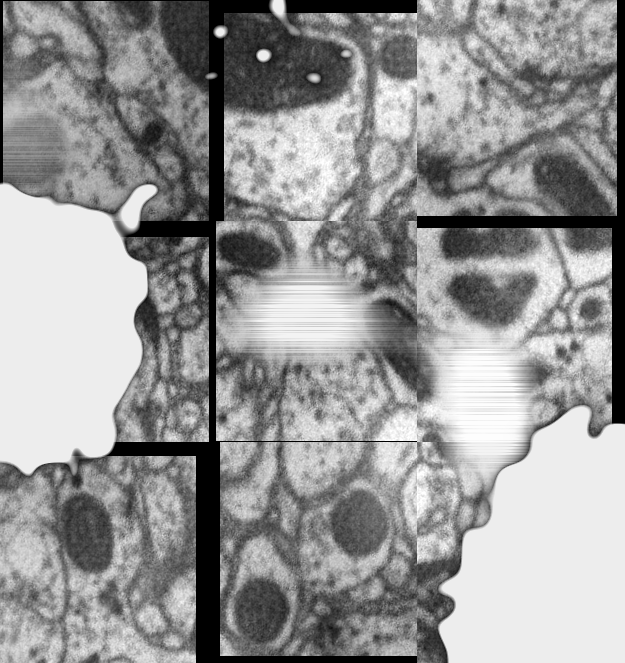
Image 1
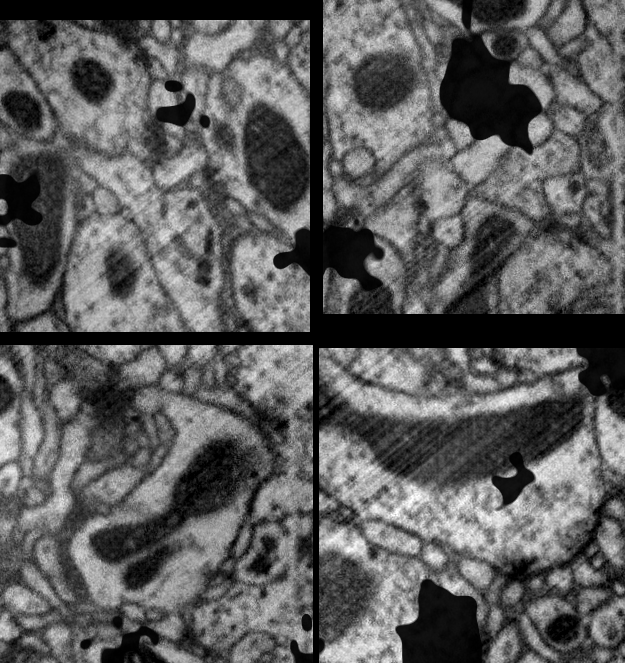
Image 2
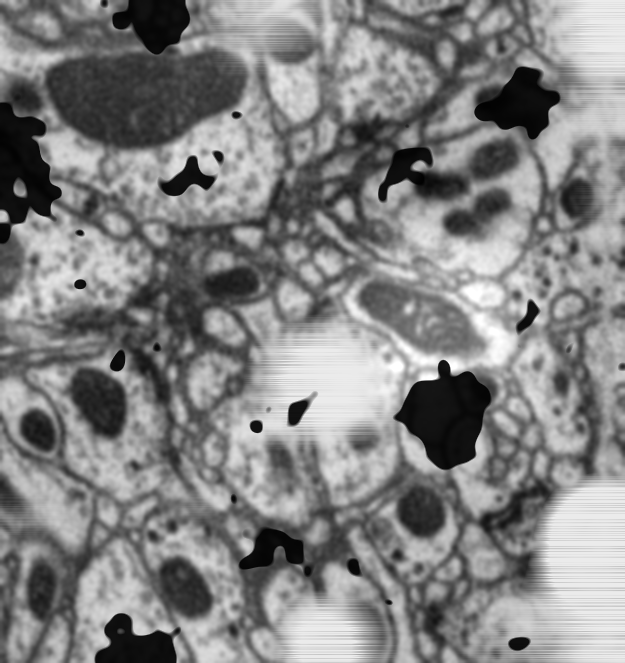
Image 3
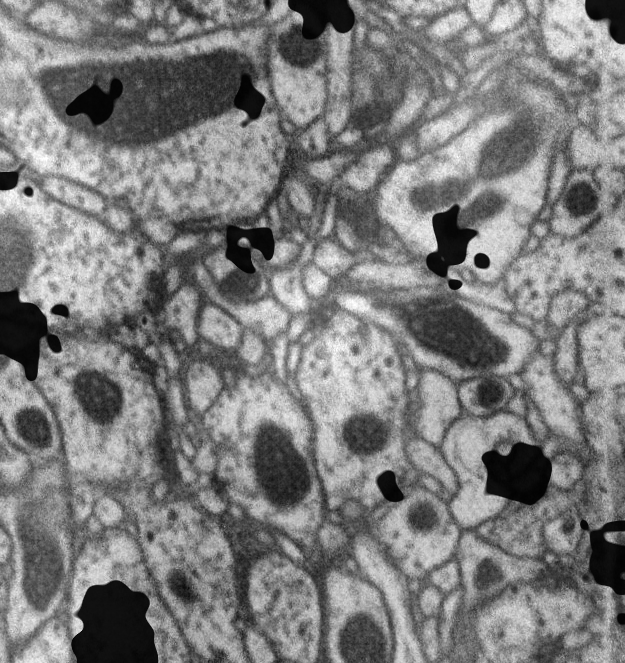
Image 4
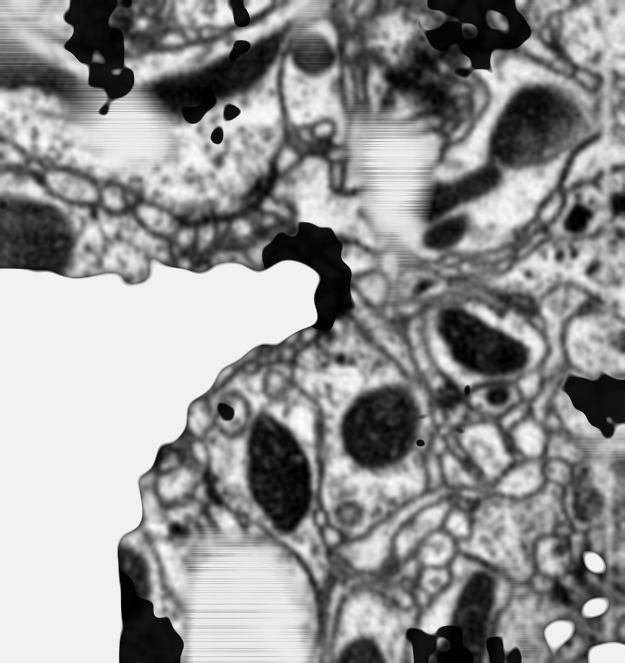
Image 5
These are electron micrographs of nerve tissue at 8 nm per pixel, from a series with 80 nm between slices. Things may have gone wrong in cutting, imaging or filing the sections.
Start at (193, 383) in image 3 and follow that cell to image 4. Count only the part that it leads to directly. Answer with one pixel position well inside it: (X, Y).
(203, 383)

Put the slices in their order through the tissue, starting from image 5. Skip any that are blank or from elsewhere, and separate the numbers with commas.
5, 2, 4, 3, 1

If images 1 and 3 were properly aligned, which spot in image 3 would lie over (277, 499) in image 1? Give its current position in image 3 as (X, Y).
(333, 511)

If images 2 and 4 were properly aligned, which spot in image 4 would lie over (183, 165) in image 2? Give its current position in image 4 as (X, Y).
(186, 477)

